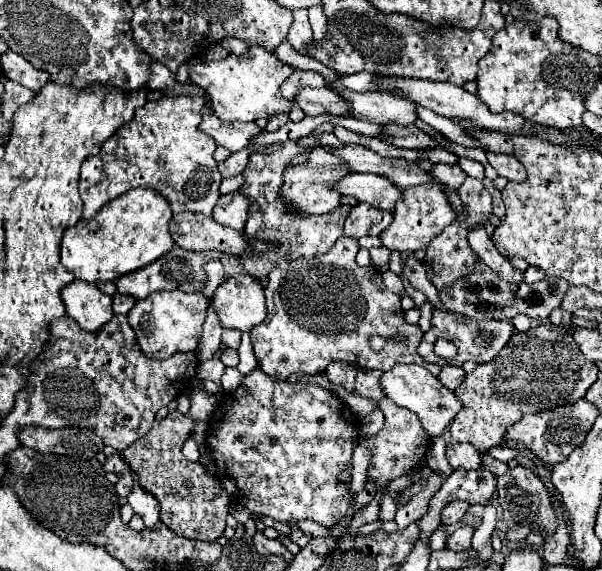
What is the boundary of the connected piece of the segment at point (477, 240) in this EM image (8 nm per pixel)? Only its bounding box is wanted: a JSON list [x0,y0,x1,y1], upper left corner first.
[468,223,522,283]

